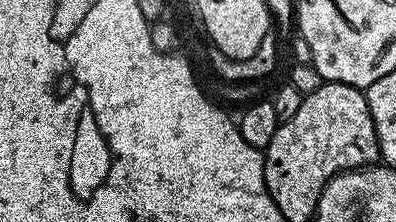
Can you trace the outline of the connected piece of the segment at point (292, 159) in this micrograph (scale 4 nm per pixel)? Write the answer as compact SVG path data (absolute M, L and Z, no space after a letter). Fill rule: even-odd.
M323 83L319 87L319 91L311 91L304 94L300 98L301 106L290 115L289 118L282 120L278 124L275 135L271 139L271 143L266 145L263 152L265 155L265 181L273 181L273 171L315 171L315 169L329 169L333 163L317 163L315 155L319 153L329 153L333 151L343 151L341 155L337 155L339 159L365 159L367 155L367 147L378 147L377 132L375 131L375 123L371 119L371 111L369 104L365 98L364 92L357 89L354 85L339 85L336 83ZM303 129L313 135L313 137L303 137Z

